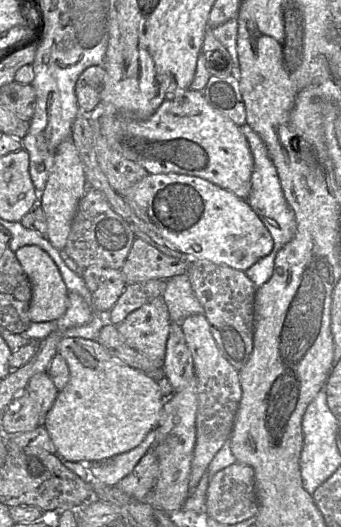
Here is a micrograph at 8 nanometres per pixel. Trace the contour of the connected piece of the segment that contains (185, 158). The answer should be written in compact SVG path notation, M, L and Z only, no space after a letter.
M188 89L169 93L155 113L145 120L130 120L119 114L100 114L98 124L110 145L127 159L142 166L148 174L177 173L197 176L243 200L247 200L250 195L254 159L248 141L233 121L217 112L207 102L201 91Z

